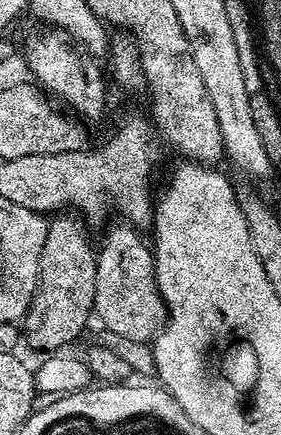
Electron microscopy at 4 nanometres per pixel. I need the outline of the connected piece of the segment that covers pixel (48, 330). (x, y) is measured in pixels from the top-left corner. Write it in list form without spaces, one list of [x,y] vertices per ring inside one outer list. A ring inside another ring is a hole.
[[[58,213],[48,223],[47,240],[43,240],[43,252],[39,256],[37,291],[23,319],[23,338],[37,350],[61,352],[84,332],[89,318],[91,322],[97,250],[94,243],[93,246],[89,243],[90,227],[76,213]]]

